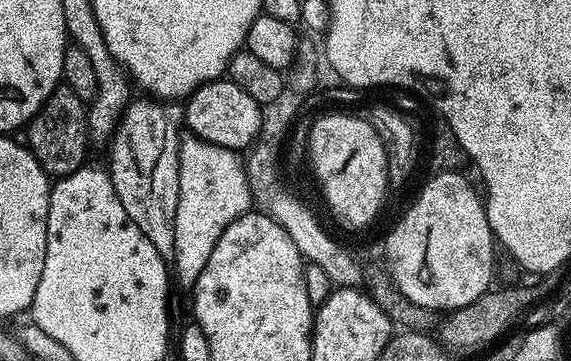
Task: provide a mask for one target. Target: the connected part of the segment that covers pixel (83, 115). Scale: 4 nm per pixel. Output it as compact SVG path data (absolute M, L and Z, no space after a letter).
M61 83L51 91L38 114L26 125L27 131L26 145L49 177L68 176L85 164L86 147L90 145L87 106L67 85Z

